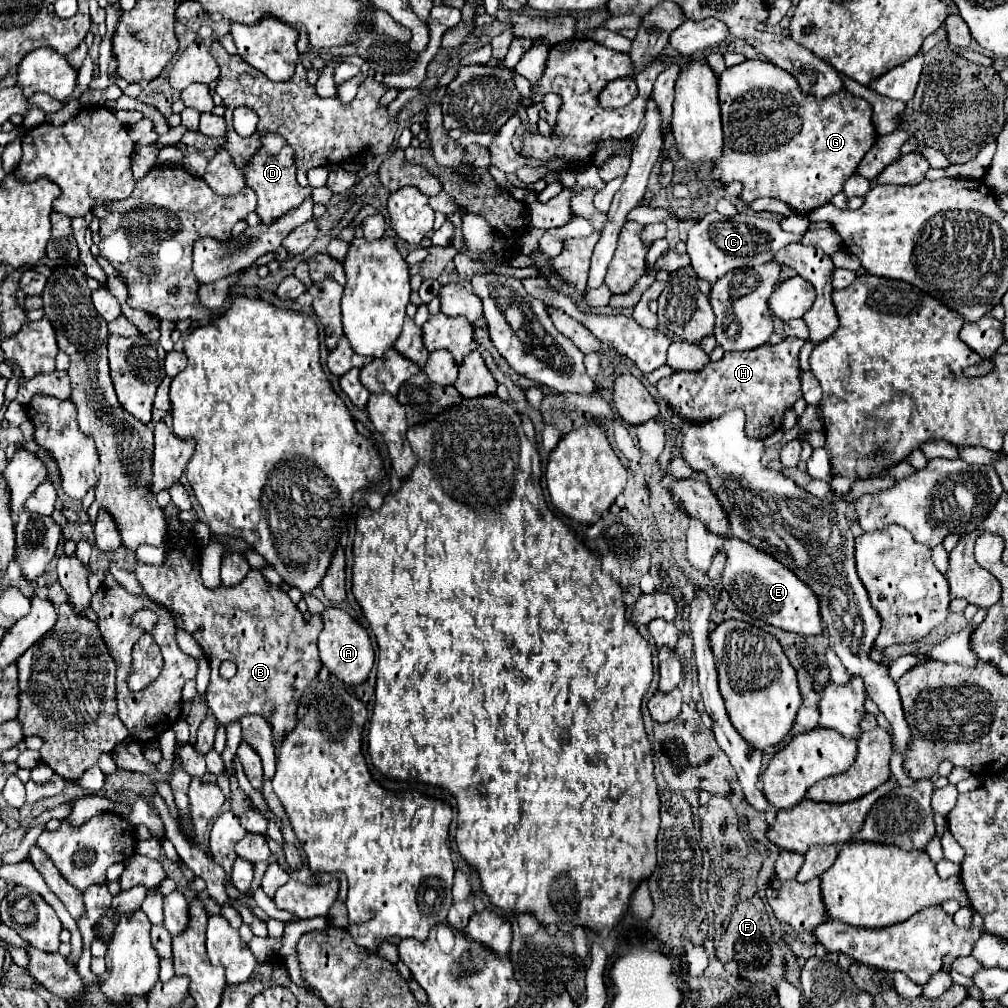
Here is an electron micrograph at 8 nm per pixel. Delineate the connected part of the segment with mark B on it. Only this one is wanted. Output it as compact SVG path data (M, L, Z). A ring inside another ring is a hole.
M173 547L163 565L137 563L135 575L145 593L179 611L185 629L197 639L211 665L210 683L205 701L217 720L226 726L242 715L263 715L273 729L273 743L279 743L297 725L297 705L311 679L319 675L321 661L317 637L323 629L323 617L303 619L287 593L269 585L261 571L249 571L235 587L207 589L199 577L199 551L195 547ZM223 661L237 665L237 675L225 681L219 669Z

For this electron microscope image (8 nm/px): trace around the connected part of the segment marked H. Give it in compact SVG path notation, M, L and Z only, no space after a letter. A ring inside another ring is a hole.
M785 337L779 345L761 345L761 349L725 353L719 361L709 361L699 371L675 371L657 383L659 395L689 421L707 421L731 409L743 409L747 415L745 433L755 439L767 439L781 429L783 415L801 399L799 351L803 339Z

